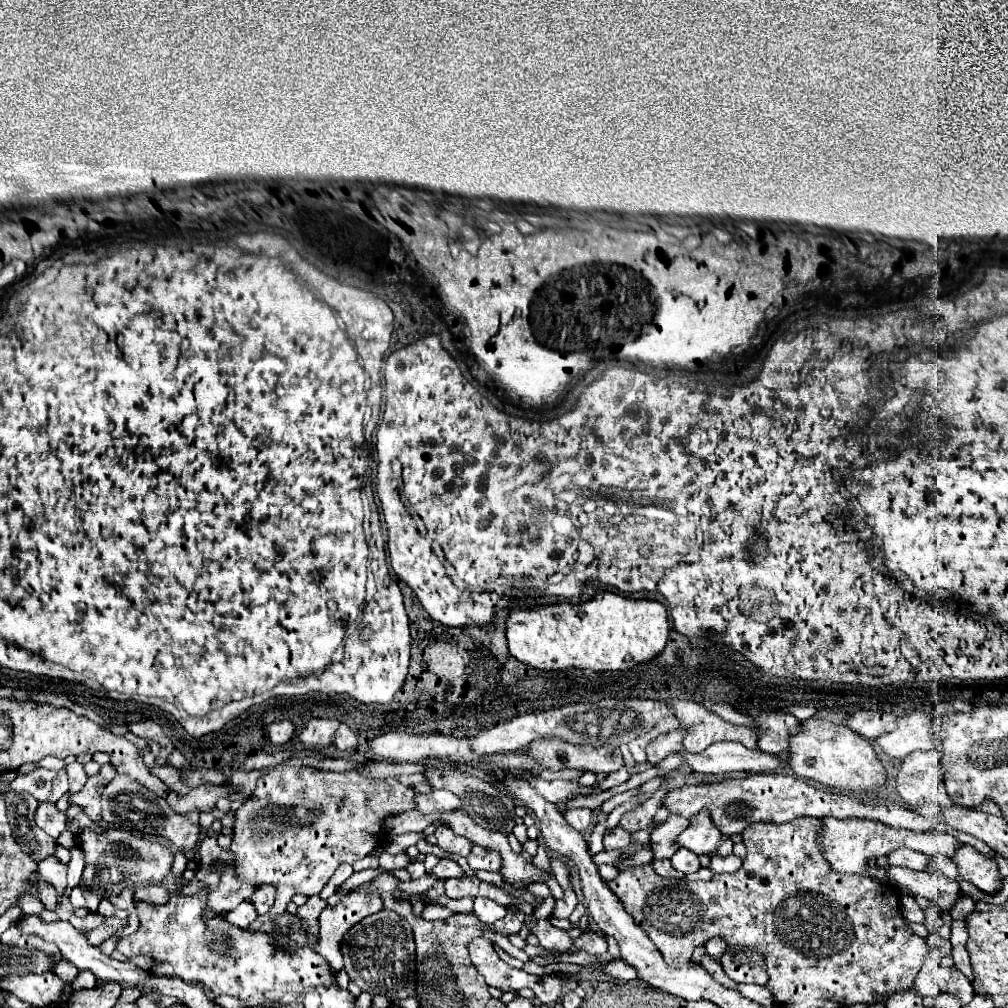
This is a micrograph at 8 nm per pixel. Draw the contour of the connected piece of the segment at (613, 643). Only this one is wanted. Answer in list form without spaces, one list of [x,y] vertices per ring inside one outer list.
[[[600,592],[588,602],[578,604],[552,604],[552,606],[536,606],[530,610],[514,608],[506,622],[508,626],[508,646],[510,654],[520,662],[536,668],[536,670],[594,670],[594,672],[616,672],[630,670],[642,662],[658,656],[668,642],[668,620],[666,608],[654,600],[632,600],[612,592]]]

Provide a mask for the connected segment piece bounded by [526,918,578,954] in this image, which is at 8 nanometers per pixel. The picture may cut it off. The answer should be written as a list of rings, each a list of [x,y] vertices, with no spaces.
[[[530,918],[526,924],[528,924],[530,932],[538,936],[540,946],[544,946],[546,950],[556,950],[556,952],[562,952],[562,954],[578,952],[578,948],[574,946],[574,940],[568,936],[568,932],[550,926],[548,920],[534,922],[534,918]]]

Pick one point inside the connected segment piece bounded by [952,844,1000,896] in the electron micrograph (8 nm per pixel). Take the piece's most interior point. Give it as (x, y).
(980, 870)

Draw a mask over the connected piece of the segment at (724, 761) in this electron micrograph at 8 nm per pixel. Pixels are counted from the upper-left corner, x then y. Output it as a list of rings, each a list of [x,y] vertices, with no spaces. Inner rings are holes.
[[[716,742],[700,754],[688,754],[686,748],[676,752],[694,772],[728,774],[728,772],[774,772],[784,762],[774,754],[754,752],[738,742]]]

